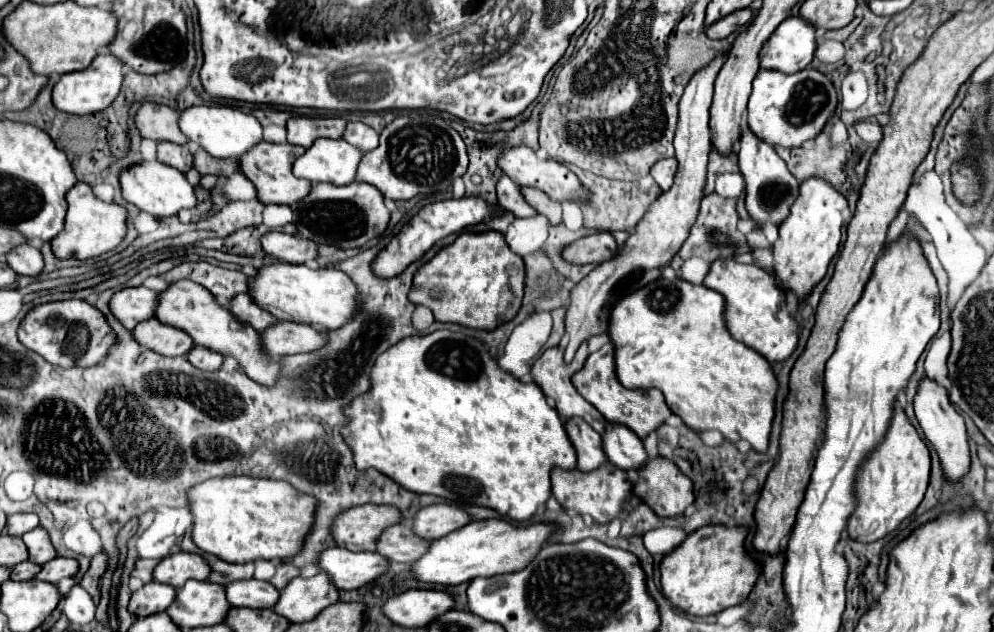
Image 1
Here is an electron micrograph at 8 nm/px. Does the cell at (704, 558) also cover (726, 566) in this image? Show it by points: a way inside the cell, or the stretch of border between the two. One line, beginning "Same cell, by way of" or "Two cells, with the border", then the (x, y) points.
Same cell, by way of (722, 570)

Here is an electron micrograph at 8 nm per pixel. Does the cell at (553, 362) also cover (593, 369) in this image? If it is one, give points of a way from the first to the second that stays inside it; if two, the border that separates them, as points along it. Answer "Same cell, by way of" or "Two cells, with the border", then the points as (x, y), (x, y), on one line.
Two cells, with the border (589, 354), (584, 367), (572, 378), (572, 382), (576, 390), (582, 395), (582, 398), (587, 400), (592, 406), (595, 406), (596, 409)

